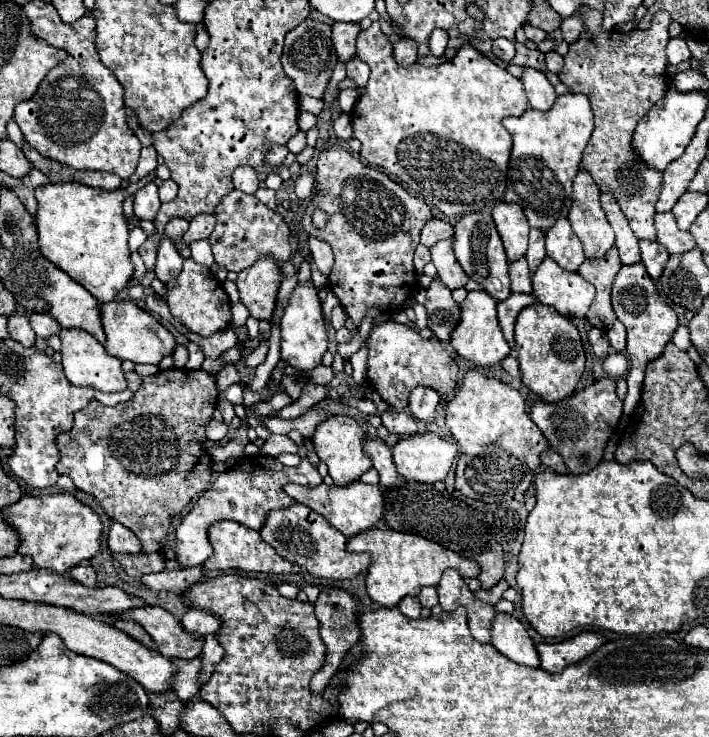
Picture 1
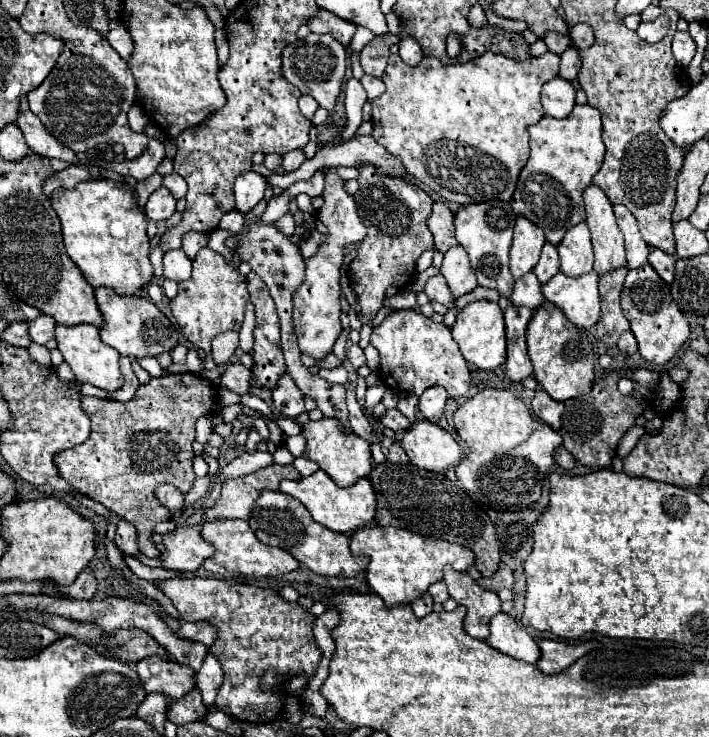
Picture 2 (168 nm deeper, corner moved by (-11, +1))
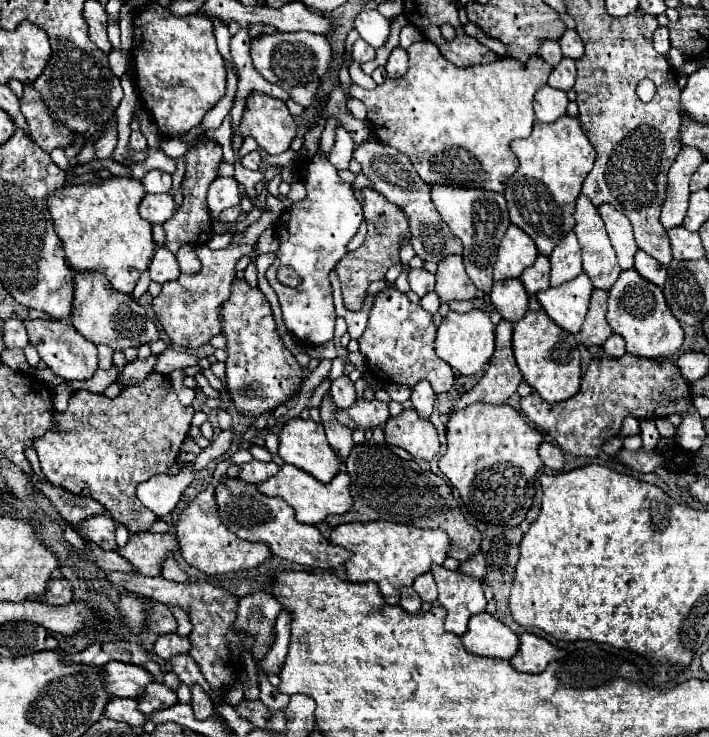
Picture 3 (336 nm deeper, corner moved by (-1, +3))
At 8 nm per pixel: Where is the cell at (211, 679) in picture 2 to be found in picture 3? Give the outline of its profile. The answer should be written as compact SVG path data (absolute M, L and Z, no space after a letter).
M191 685L191 695L193 695L191 707L193 707L193 711L195 711L195 717L197 717L197 719L207 719L207 717L213 713L213 709L215 709L213 701L211 701L209 695L201 689L201 685Z

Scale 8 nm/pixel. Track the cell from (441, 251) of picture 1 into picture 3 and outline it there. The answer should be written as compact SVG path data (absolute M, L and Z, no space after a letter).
M449 255L443 261L439 261L435 281L437 281L435 293L439 295L441 303L473 299L477 291L477 287L471 283L471 279L465 273L461 255Z

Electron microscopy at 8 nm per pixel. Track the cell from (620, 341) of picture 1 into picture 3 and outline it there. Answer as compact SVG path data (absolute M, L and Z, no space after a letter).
M611 335L611 337L605 341L603 349L605 349L605 353L607 353L609 357L621 357L621 355L625 355L625 339L621 339L619 335Z

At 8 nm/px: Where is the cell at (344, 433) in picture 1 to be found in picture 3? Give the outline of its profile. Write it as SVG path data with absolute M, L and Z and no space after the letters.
M301 417L289 419L285 423L285 427L279 435L279 457L285 463L295 465L295 467L311 473L321 483L329 483L337 475L337 471L341 471L341 467L343 467L343 461L341 461L339 453L329 445L329 441L325 437L323 425L315 423L311 419L301 419Z

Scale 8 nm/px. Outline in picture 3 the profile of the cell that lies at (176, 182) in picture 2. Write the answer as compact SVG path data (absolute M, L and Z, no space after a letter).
M149 171L141 179L147 193L169 193L171 191L171 175L163 171Z

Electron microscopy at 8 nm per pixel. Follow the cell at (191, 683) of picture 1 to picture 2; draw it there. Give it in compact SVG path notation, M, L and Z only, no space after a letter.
M147 657L135 665L141 685L147 693L161 693L169 699L181 699L195 687L195 673L175 661Z

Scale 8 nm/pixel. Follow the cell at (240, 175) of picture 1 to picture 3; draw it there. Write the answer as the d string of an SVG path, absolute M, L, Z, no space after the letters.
M217 177L211 187L209 187L209 195L207 195L207 205L209 205L209 213L211 219L217 221L217 215L227 209L227 207L235 207L239 205L243 199L241 191L239 191L239 183L235 177Z

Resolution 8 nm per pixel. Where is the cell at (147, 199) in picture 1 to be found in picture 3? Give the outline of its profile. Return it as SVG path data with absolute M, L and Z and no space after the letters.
M145 195L139 205L139 215L149 223L165 223L175 213L173 197L167 195Z

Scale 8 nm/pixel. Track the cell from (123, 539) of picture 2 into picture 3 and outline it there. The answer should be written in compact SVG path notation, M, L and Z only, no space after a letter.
M95 515L87 521L81 523L81 533L85 539L93 541L95 545L99 545L105 551L113 551L117 549L115 543L115 523L111 517L107 515Z

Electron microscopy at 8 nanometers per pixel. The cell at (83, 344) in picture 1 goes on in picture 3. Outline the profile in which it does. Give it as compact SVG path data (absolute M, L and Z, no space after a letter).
M27 319L25 327L29 333L29 343L37 347L39 357L47 363L49 369L53 369L55 375L63 377L65 381L87 381L93 377L93 373L99 367L97 347L85 337L81 337L81 333L77 333L77 329L73 329L71 323L55 319L33 319L33 321Z

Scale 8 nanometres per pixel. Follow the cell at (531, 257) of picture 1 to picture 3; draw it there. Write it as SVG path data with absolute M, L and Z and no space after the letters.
M537 255L535 263L523 271L521 281L529 295L537 295L539 291L549 289L549 257Z

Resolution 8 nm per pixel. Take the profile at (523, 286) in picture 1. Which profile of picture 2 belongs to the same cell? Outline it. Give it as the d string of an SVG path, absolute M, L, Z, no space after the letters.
M533 271L515 281L515 287L513 287L513 293L511 293L509 301L515 307L529 307L529 309L537 309L543 303L541 283L537 281Z

